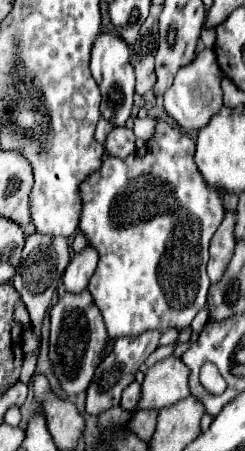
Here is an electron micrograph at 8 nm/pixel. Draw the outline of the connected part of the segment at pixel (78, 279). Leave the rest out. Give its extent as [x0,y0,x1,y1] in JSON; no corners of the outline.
[64,246,98,292]

